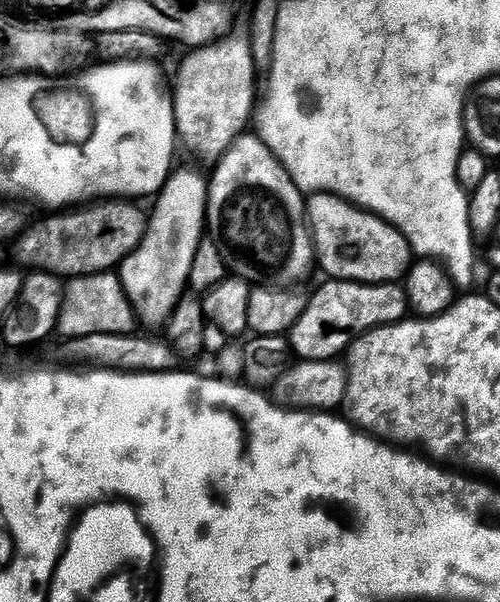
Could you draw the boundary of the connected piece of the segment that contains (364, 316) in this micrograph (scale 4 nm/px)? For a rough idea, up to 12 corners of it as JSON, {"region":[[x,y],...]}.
{"region":[[325,281],[290,331],[306,362],[409,317],[395,282]]}

